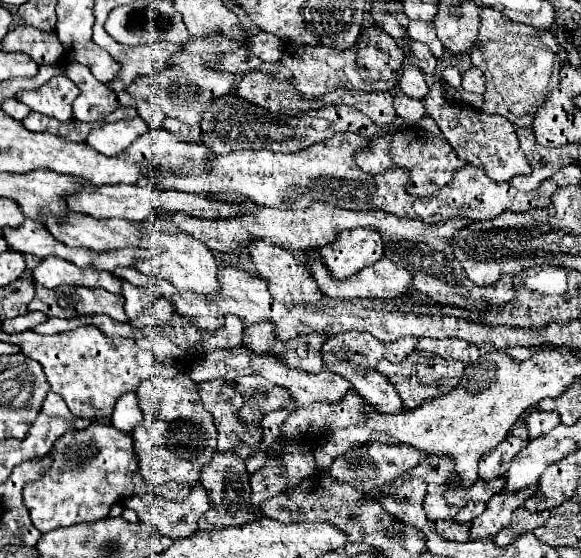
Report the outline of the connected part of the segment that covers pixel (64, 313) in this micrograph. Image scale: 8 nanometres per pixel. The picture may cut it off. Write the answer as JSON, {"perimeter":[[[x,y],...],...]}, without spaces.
{"perimeter":[[[37,284],[37,294],[29,304],[29,310],[39,310],[45,316],[55,316],[55,318],[75,318],[75,316],[83,316],[83,314],[107,314],[113,320],[119,322],[127,322],[129,318],[125,316],[123,310],[123,296],[121,294],[111,294],[103,288],[77,288],[77,286],[59,286],[59,288],[43,288]]]}

